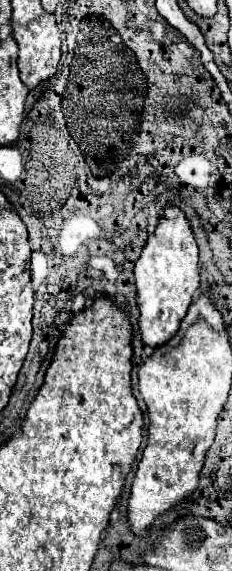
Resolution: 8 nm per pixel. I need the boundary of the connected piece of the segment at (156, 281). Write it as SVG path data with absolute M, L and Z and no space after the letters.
M173 204L163 208L163 214L149 234L141 256L135 262L135 284L139 300L139 328L143 344L161 346L179 330L181 320L187 314L187 308L193 300L193 294L199 288L199 250L187 216Z

